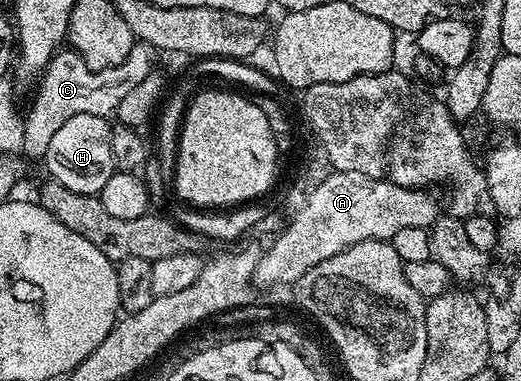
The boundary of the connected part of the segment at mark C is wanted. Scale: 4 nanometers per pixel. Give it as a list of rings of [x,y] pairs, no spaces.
[[[135,42],[131,48],[131,53],[118,65],[106,69],[90,69],[78,52],[73,50],[55,52],[41,73],[40,79],[42,81],[38,84],[38,93],[35,94],[30,109],[27,112],[25,109],[20,148],[22,147],[30,156],[45,157],[48,142],[52,142],[52,134],[56,134],[56,130],[60,130],[60,126],[64,126],[64,122],[68,122],[68,118],[72,118],[76,114],[109,117],[111,114],[117,113],[120,102],[124,102],[126,95],[131,90],[136,90],[136,86],[140,86],[140,82],[144,82],[144,78],[148,78],[151,72],[155,71],[154,56],[156,57],[156,50],[150,44]]]

